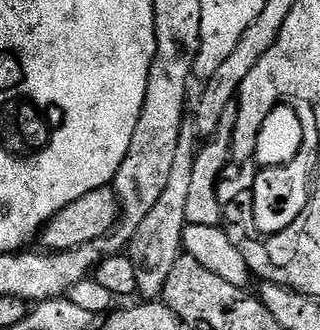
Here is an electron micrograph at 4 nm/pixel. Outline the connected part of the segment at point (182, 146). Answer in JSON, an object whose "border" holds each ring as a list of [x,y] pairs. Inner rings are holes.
{"border":[[[184,121],[181,128],[181,140],[177,140],[177,157],[173,159],[173,172],[169,172],[169,184],[165,184],[165,192],[153,204],[149,216],[141,220],[137,232],[129,243],[129,257],[133,264],[133,285],[139,289],[139,298],[155,300],[162,295],[165,280],[169,280],[169,272],[173,272],[173,264],[184,253],[183,229],[187,227],[185,203],[189,197],[189,183],[193,177],[193,164],[199,152],[201,139],[195,129],[194,121]]]}

